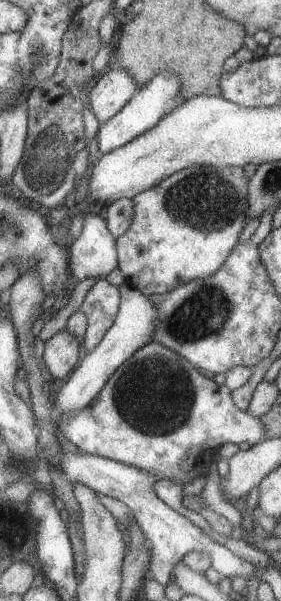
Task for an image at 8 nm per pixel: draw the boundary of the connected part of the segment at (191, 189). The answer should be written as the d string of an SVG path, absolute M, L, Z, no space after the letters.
M188 166L187 168L178 170L171 174L167 178L163 179L157 186L148 188L139 194L135 194L133 198L130 198L133 202L134 215L129 225L129 228L115 239L115 250L117 252L117 268L121 270L124 276L124 282L129 286L139 290L143 296L150 296L151 294L165 294L173 288L181 286L181 284L187 284L190 280L197 280L198 278L205 278L205 276L211 276L215 274L223 262L227 260L229 252L233 250L233 246L241 234L241 230L247 221L247 194L248 179L245 178L245 172L243 167L219 167L214 166Z

